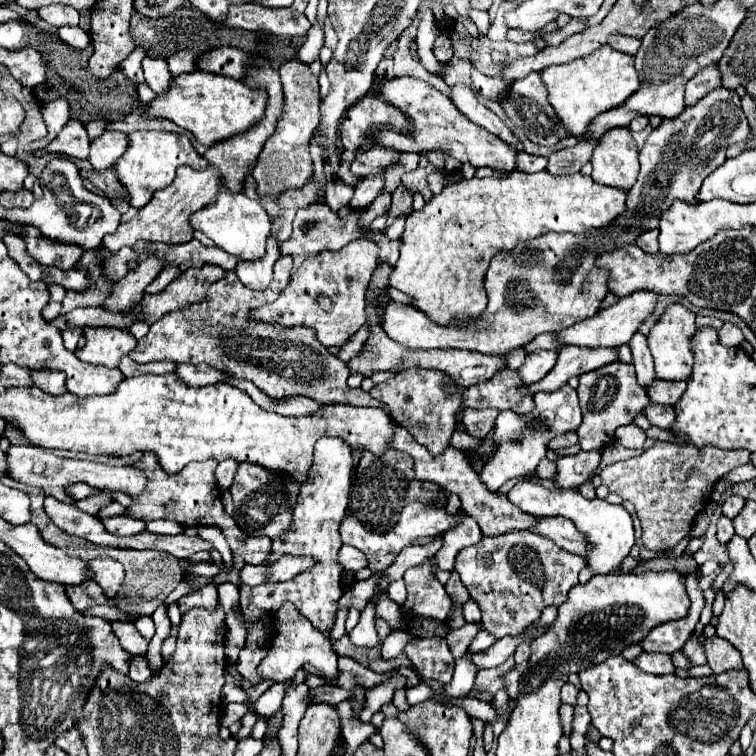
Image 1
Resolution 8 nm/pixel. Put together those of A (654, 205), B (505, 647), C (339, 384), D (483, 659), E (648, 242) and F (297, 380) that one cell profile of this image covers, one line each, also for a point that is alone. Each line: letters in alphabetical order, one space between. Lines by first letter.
A
B D
C F
E

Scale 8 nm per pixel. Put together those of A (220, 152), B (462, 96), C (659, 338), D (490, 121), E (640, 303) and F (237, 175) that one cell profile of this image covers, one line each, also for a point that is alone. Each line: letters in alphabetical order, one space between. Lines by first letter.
A F
B D
C
E

